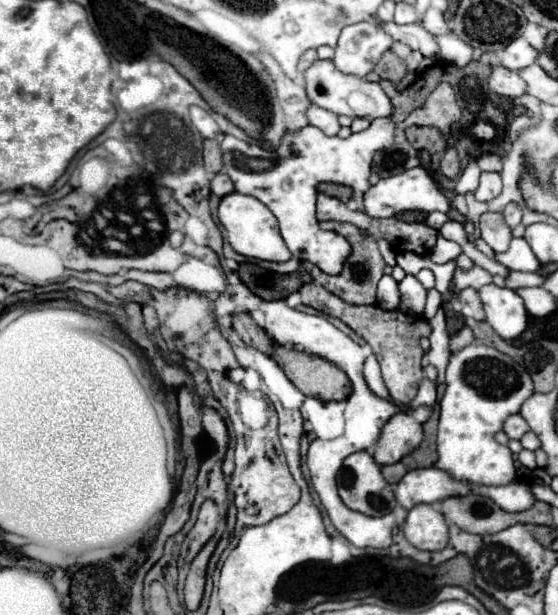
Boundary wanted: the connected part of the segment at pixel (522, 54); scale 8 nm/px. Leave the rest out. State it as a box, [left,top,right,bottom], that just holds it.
[501,38,539,70]

